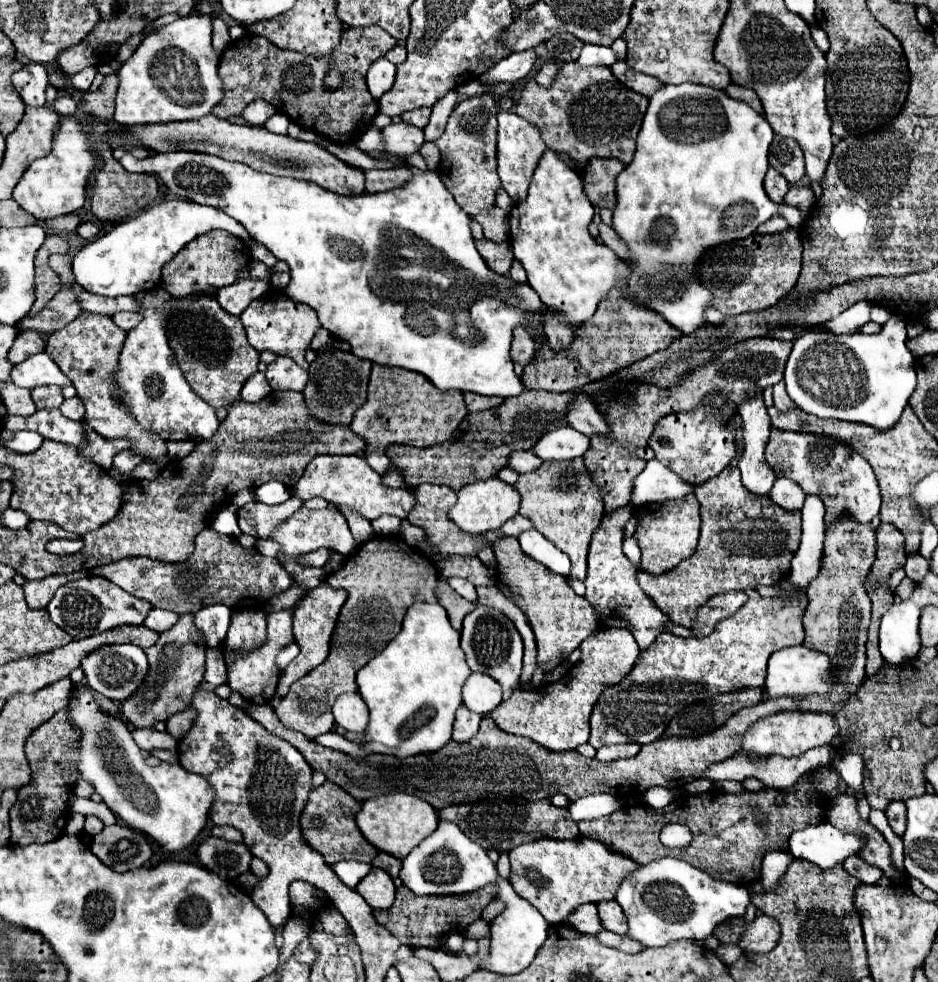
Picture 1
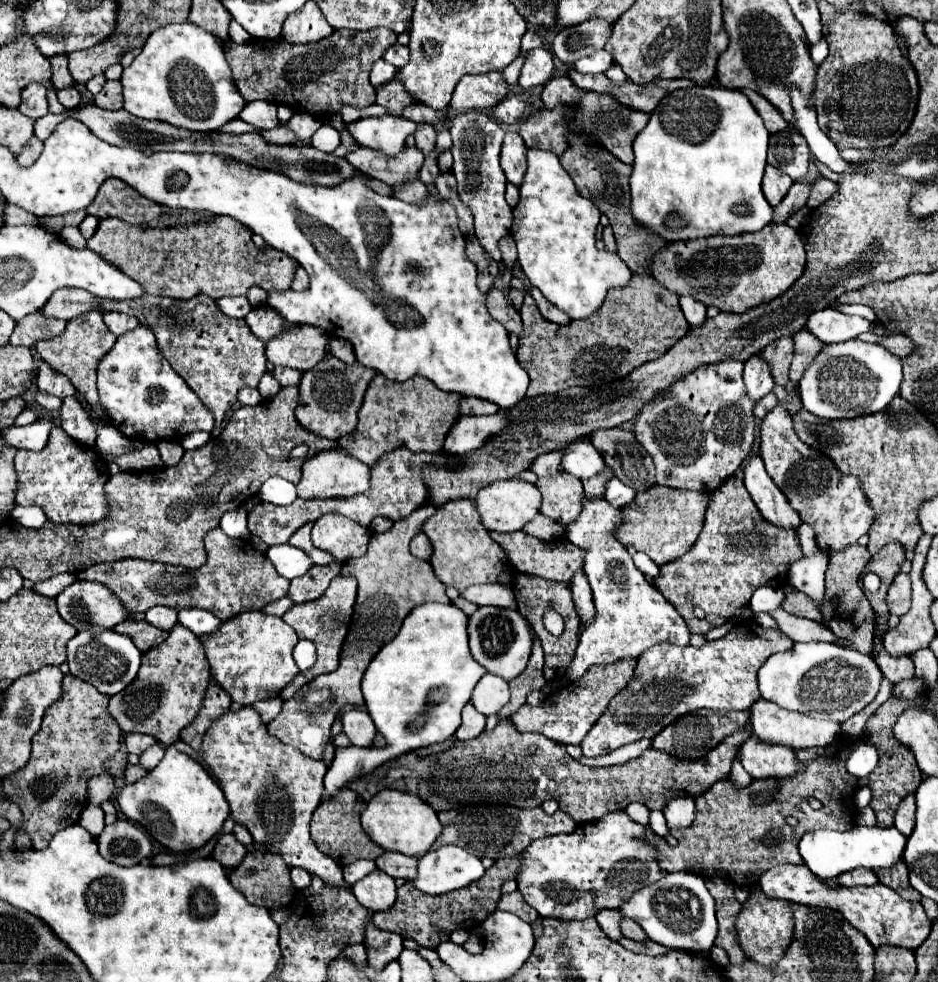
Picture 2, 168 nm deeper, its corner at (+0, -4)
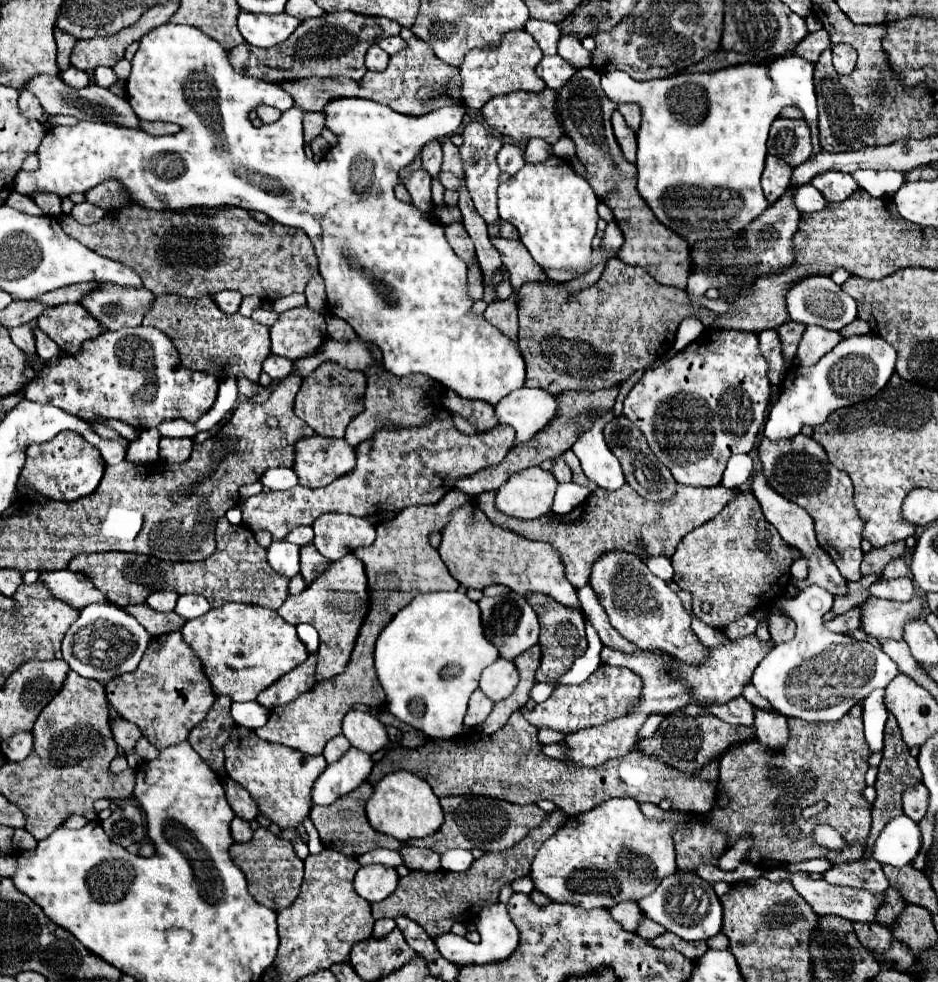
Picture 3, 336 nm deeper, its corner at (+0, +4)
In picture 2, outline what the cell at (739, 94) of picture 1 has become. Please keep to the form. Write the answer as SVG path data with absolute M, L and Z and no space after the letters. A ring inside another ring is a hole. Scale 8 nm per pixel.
M743 89L743 93L745 93L745 95L749 97L749 101L755 105L755 109L757 109L757 113L761 115L761 119L763 119L763 123L765 123L765 127L767 127L769 133L777 133L777 131L781 131L781 129L787 127L787 123L783 121L783 117L779 117L779 111L777 111L775 107L771 107L771 105L765 101L765 97L761 97L759 93L755 93L755 91L751 91L751 89Z

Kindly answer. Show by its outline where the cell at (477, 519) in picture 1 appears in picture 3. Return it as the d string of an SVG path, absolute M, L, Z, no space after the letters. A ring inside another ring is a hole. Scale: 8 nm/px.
M529 467L511 475L509 481L499 487L495 505L511 517L537 519L551 511L557 485L551 471Z

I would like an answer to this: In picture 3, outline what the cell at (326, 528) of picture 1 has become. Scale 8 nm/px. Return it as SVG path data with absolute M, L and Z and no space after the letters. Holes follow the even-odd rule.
M323 513L315 523L315 547L329 559L337 561L357 547L371 545L375 541L375 527L363 517L343 513Z

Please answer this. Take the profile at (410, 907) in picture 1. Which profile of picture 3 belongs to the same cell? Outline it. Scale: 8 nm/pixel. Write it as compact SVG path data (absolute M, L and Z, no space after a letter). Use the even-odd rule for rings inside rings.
M555 809L549 813L549 817L535 827L523 841L513 845L511 849L499 851L499 853L485 853L483 857L475 859L471 867L463 873L453 873L453 871L411 871L407 877L399 879L399 885L391 897L371 905L373 907L373 917L383 919L383 917L399 917L405 915L413 921L417 921L431 937L449 933L455 923L469 925L479 917L479 911L485 905L497 903L499 891L503 885L515 881L517 877L523 877L529 873L531 863L535 853L539 851L539 845L543 845L559 827L563 827L567 821L567 815L561 809Z

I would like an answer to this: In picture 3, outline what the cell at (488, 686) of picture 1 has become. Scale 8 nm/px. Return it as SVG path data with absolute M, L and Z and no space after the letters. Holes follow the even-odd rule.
M497 659L493 665L483 669L479 689L491 697L491 701L503 701L513 693L519 683L519 673L513 661Z

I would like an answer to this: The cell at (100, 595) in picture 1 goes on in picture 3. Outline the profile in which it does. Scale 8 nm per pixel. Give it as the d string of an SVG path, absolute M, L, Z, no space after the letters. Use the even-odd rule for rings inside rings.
M69 569L43 571L39 575L39 581L47 585L53 597L65 601L75 609L83 609L89 603L107 603L103 593L97 593L97 589L91 585L91 579Z

